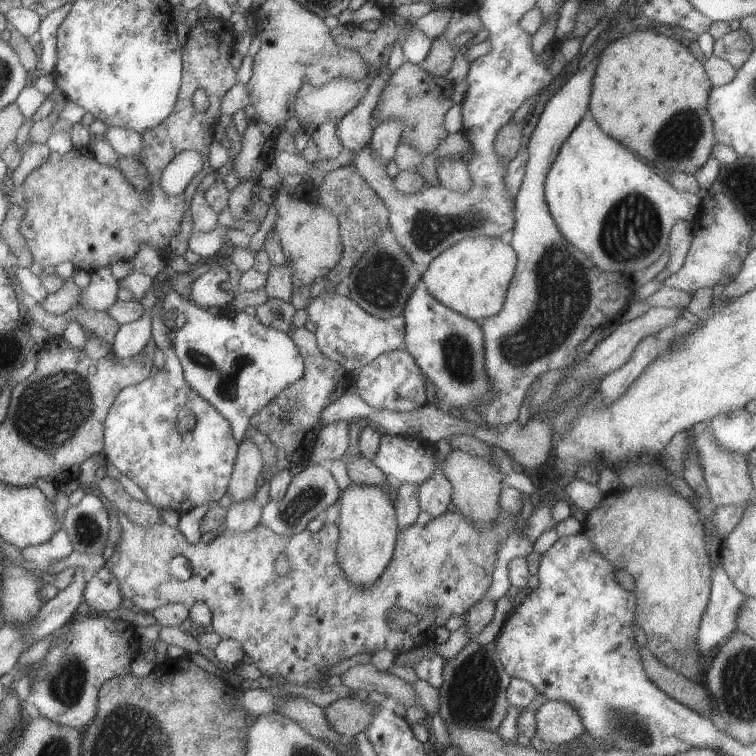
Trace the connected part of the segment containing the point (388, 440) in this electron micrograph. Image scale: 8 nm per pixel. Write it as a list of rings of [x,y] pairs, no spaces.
[[[381,435],[372,462],[400,484],[419,485],[435,470],[433,445],[415,436]]]

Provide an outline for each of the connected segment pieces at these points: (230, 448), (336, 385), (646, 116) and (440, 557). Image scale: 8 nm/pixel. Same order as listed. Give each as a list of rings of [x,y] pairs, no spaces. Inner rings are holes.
[[[153,306],[151,311],[152,340],[164,353],[165,364],[155,374],[138,384],[124,387],[117,394],[103,422],[104,444],[101,456],[145,493],[147,504],[157,509],[173,510],[181,515],[204,503],[215,504],[225,496],[238,444],[232,438],[232,431],[225,418],[186,384],[181,364],[167,338],[171,327],[166,313],[159,312],[157,306]]]
[[[303,326],[295,328],[291,334],[295,346],[303,360],[304,369],[301,378],[283,388],[271,404],[266,404],[249,418],[249,426],[265,434],[277,450],[275,466],[265,467],[260,475],[265,481],[270,480],[279,470],[303,465],[309,459],[311,444],[314,442],[321,426],[321,410],[347,391],[352,377],[337,362],[329,360],[319,352],[314,333]]]
[[[637,30],[611,41],[596,59],[588,109],[607,136],[644,159],[662,179],[668,174],[670,180],[671,174],[676,172],[693,175],[705,164],[716,143],[707,112],[707,96],[712,86],[703,65],[691,55],[685,44],[657,36],[651,30]]]
[[[121,511],[116,512],[116,516],[121,526],[121,537],[114,546],[114,552],[111,557],[106,560],[104,567],[109,570],[109,573],[115,578],[118,585],[119,593],[123,599],[127,599],[133,603],[136,609],[140,612],[140,615],[150,614],[155,608],[161,607],[168,603],[180,603],[189,609],[194,603],[202,601],[211,611],[213,617],[214,631],[219,635],[220,639],[232,639],[236,640],[243,649],[245,655],[249,656],[253,663],[259,667],[259,671],[262,676],[269,677],[274,683],[277,683],[277,679],[282,678],[287,684],[301,685],[311,688],[323,688],[325,680],[329,678],[326,673],[331,667],[341,660],[346,660],[353,656],[353,654],[361,654],[363,652],[373,654],[378,650],[386,648],[394,653],[411,650],[417,645],[426,644],[433,639],[433,631],[437,626],[443,626],[445,621],[450,616],[463,617],[466,612],[475,604],[478,600],[485,597],[485,592],[489,588],[492,576],[490,573],[494,569],[494,562],[496,561],[496,552],[500,545],[509,536],[509,530],[513,530],[513,526],[521,520],[521,516],[505,514],[504,512],[499,513],[497,520],[491,524],[491,526],[483,526],[483,528],[473,528],[473,524],[469,524],[469,520],[465,520],[465,516],[461,516],[459,511],[457,512],[443,512],[435,518],[429,519],[429,521],[422,525],[416,524],[407,526],[407,528],[399,529],[397,533],[397,540],[395,541],[395,548],[393,549],[393,556],[389,561],[389,564],[385,567],[385,570],[377,576],[377,580],[373,581],[373,584],[369,586],[353,586],[345,574],[343,574],[341,568],[337,566],[337,541],[339,538],[338,524],[336,521],[324,523],[318,532],[309,532],[305,529],[303,532],[288,534],[287,536],[279,536],[275,532],[270,531],[265,524],[257,523],[253,528],[247,530],[247,532],[235,532],[227,533],[221,532],[215,536],[209,544],[204,544],[201,540],[194,544],[188,544],[183,537],[183,534],[178,528],[170,528],[167,524],[158,523],[149,527],[141,527],[129,521]],[[182,555],[190,563],[193,573],[189,576],[188,581],[178,581],[169,570],[169,563],[175,556]],[[279,556],[285,556],[291,570],[287,570],[285,574],[277,574],[275,568],[275,560]],[[391,608],[401,608],[401,610],[407,610],[411,612],[414,617],[414,621],[403,628],[403,630],[391,630],[387,626],[387,614],[391,612]]]

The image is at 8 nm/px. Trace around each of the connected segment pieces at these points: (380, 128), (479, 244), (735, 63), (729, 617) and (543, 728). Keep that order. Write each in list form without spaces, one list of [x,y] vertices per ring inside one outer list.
[[[385,120],[372,129],[369,139],[369,150],[375,154],[383,164],[387,164],[394,155],[395,148],[400,142],[403,132],[403,122],[397,120]]]
[[[464,238],[436,256],[420,277],[426,291],[461,316],[480,322],[495,316],[502,307],[509,282],[513,276],[517,256],[515,251],[498,238]]]
[[[740,27],[734,31],[730,30],[721,38],[715,39],[711,54],[726,60],[733,68],[737,69],[749,58],[751,50],[753,50],[753,43],[749,34]]]
[[[720,564],[712,566],[710,575],[710,597],[703,610],[695,646],[699,655],[719,645],[728,634],[737,628],[737,612],[747,597],[731,584]]]
[[[546,701],[534,715],[535,736],[546,746],[567,743],[584,732],[578,712],[565,702]]]

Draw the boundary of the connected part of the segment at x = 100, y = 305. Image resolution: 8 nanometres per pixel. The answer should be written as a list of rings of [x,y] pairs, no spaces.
[[[107,266],[90,272],[90,277],[89,285],[79,292],[76,306],[84,310],[105,311],[117,299],[118,282]]]

